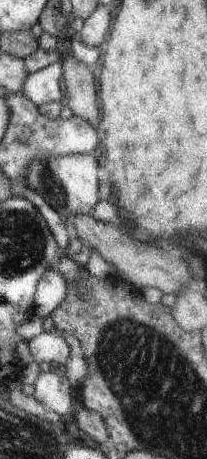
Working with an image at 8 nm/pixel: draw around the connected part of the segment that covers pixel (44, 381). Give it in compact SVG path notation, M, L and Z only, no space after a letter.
M52 369L39 376L35 381L32 396L45 405L47 411L65 415L73 410L71 385L65 375L54 372Z

